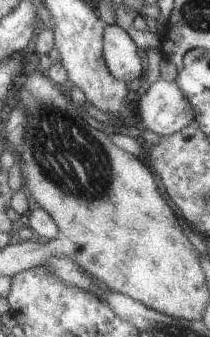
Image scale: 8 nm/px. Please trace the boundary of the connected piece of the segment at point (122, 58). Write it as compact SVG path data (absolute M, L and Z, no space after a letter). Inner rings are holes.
M109 25L104 32L104 53L113 76L125 82L133 82L145 74L146 60L141 48L128 31L117 25Z

